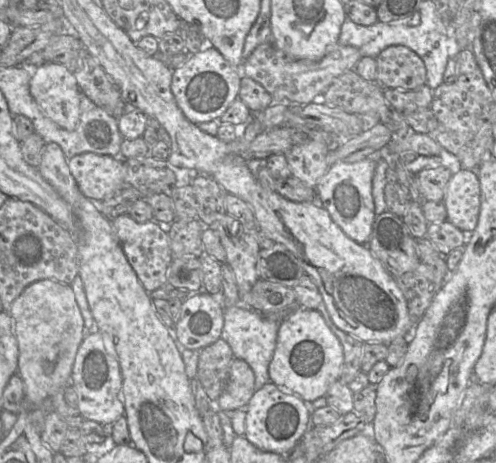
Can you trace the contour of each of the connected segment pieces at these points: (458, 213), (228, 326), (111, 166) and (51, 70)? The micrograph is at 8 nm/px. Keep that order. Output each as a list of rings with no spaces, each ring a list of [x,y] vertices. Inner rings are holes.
[[[462,168],[448,181],[443,202],[450,223],[463,232],[473,232],[480,212],[480,182],[477,173]]]
[[[241,307],[224,309],[224,323],[221,337],[230,346],[234,358],[244,360],[255,375],[254,389],[261,389],[270,381],[269,364],[272,360],[280,322],[266,320],[262,315]]]
[[[87,152],[72,157],[67,164],[80,191],[89,200],[104,201],[125,186],[126,168],[120,156]]]
[[[44,63],[32,70],[30,94],[48,118],[72,131],[80,118],[80,96],[76,77],[57,63]]]

